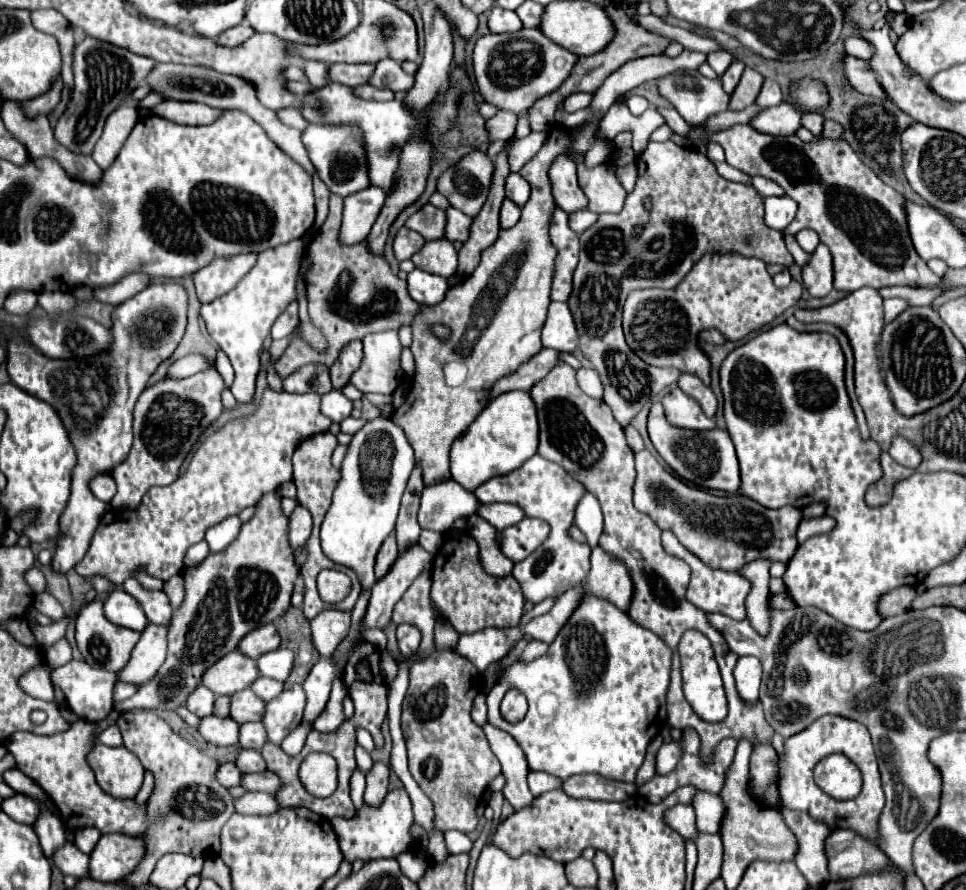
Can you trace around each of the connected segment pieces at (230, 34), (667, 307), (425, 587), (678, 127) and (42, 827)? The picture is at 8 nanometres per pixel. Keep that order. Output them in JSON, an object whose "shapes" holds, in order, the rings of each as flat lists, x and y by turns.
{"shapes":[[[240,24,240,26,234,26,234,28,226,30,226,32,222,32,222,36,218,38,218,44,222,44,222,46,238,46,238,44,246,42,254,34,256,32,250,26]],[[706,256,700,260,692,272,674,288,674,290,636,290,628,296,622,312,622,328,628,346,636,356,640,356,650,366,672,366,680,372,696,374,704,384,710,384,710,360,698,348,696,336,702,330,716,328,722,332,726,340,742,340,750,332,762,328,764,324,778,318,786,308,794,306,802,296,802,284,792,280,786,288,776,288,772,276,766,272,766,264,756,258,742,258,742,256]],[[420,574,392,614,394,624,414,624,422,635,418,648,420,660,410,664,410,686,402,704,402,732,408,746,410,774,434,802,436,828,468,834,478,824,476,808,488,784,500,774,500,762,492,756,482,728,470,718,472,700,482,690,480,672,454,650,436,650,434,646,436,617,428,600,430,582,432,574]],[[658,108,660,110,660,114,666,118,666,124,676,132,676,134,680,134,680,136,686,136,690,130,692,130,692,126,690,124,686,124,686,120,674,110,674,108,668,108,668,110,664,110,664,108]],[[42,814,40,820,34,824,36,832,38,832,38,838,40,838,40,844,42,844,42,850,48,858,52,858,52,854,62,848,68,840,66,840,66,830,64,826,60,824,60,820,52,814]]]}

